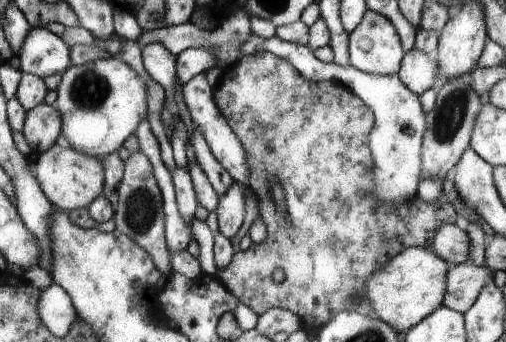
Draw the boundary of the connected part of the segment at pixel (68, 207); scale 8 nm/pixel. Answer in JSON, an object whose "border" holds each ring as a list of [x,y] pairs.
{"border":[[[60,141],[54,143],[50,149],[46,149],[42,155],[34,157],[32,163],[42,193],[46,195],[46,199],[50,199],[52,207],[58,211],[70,213],[74,209],[88,209],[88,205],[92,205],[98,197],[102,197],[102,189],[106,187],[104,167],[96,157],[82,155]]]}

